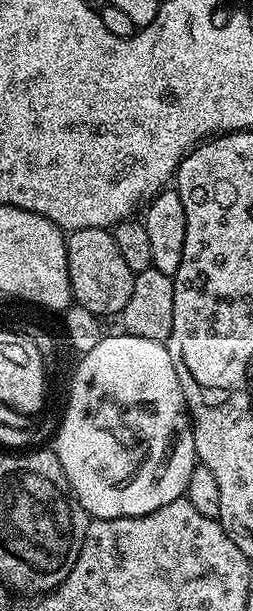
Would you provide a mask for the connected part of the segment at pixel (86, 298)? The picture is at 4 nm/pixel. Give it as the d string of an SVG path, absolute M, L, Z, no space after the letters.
M84 228L68 233L67 270L71 278L71 290L76 304L83 310L91 310L99 318L116 317L127 306L131 299L135 273L127 266L119 246L115 246L112 231L107 228Z

